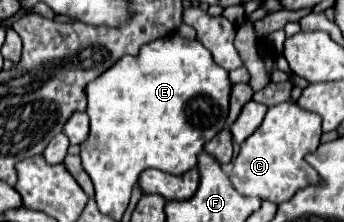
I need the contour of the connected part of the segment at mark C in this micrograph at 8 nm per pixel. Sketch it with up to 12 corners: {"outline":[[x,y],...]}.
{"outline":[[271,106],[229,172],[243,196],[281,204],[321,184],[305,162],[321,116]]}

